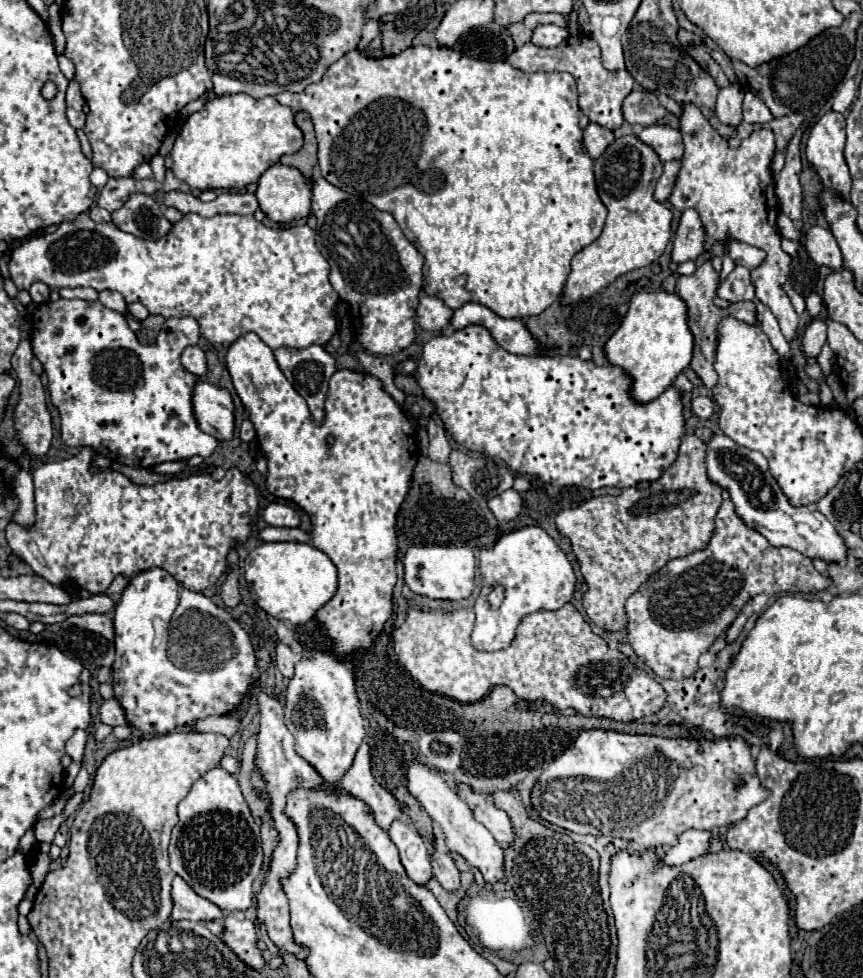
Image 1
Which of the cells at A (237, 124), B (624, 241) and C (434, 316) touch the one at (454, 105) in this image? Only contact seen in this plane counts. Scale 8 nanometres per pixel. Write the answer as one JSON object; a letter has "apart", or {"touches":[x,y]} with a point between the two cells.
{"A":{"touches":[283,104]},"B":{"touches":[599,234]},"C":{"touches":[439,299]}}

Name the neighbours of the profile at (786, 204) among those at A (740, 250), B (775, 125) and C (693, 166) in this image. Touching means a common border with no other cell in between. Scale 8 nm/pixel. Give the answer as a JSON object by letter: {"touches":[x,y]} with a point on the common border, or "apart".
{"A":"apart","B":{"touches":[790,139]},"C":{"touches":[775,195]}}

